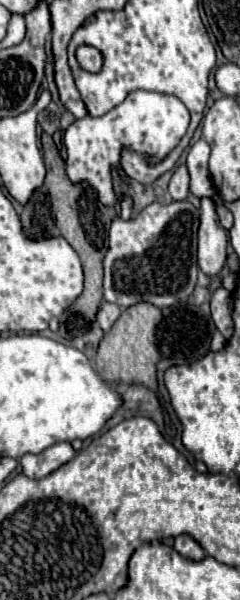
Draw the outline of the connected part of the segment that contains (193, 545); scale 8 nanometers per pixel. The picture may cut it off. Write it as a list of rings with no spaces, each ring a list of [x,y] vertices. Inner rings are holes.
[[[178,535],[176,537],[176,541],[174,541],[174,549],[180,553],[180,555],[184,555],[184,557],[188,557],[188,559],[202,559],[204,557],[204,549],[190,537],[190,535]]]

